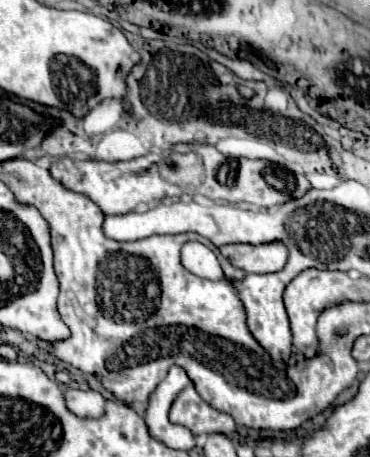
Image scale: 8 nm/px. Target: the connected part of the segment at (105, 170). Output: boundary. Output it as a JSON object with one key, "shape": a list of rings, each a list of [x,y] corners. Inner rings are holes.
{"shape":[[[150,153],[138,159],[130,161],[96,161],[96,159],[86,159],[86,161],[74,161],[68,157],[62,157],[52,163],[50,173],[54,179],[64,183],[68,189],[86,195],[92,199],[104,215],[124,215],[134,211],[138,203],[150,203],[150,201],[160,201],[166,197],[182,197],[186,193],[184,187],[168,183],[162,173],[160,173],[160,163],[158,155]]]}

